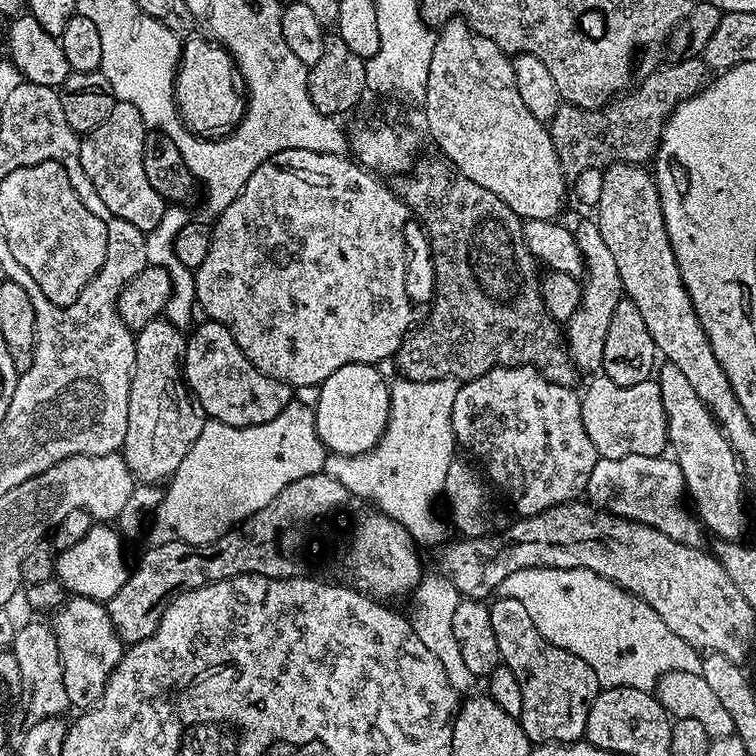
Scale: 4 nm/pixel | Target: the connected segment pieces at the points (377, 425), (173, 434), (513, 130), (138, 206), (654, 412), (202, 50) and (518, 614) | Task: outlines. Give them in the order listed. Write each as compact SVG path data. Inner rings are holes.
M347 364L319 385L320 397L314 401L317 432L329 453L357 456L371 450L382 438L388 425L392 393L380 370L371 364Z
M161 318L150 322L141 332L135 333L135 338L136 369L132 372L130 382L130 410L122 455L128 463L128 469L139 483L159 485L175 474L186 454L190 453L195 439L202 433L206 417L204 409L196 403L184 378L185 333L175 328L167 318Z
M459 18L448 20L447 23L441 25L437 33L434 52L432 52L432 61L430 62L430 70L428 70L427 89L425 91L422 109L424 109L426 114L426 126L435 144L442 150L441 155L455 167L457 172L462 173L466 178L470 178L472 182L477 182L478 186L483 186L486 190L490 190L496 197L502 198L521 219L553 221L556 217L559 217L558 214L564 206L566 183L568 183L560 164L559 149L554 146L553 138L548 132L547 125L535 118L534 114L531 114L530 110L524 105L522 98L519 97L517 79L514 78L513 66L509 55L501 50L496 43L472 31L464 20Z
M116 101L114 110L106 117L102 126L94 126L94 130L83 133L80 142L80 161L86 178L98 190L98 198L106 202L106 210L134 226L142 233L153 232L162 222L162 214L166 210L166 201L150 186L146 179L144 165L144 138L146 125L142 114L138 114L130 102Z
M600 374L582 392L582 420L588 437L596 447L597 457L626 458L630 454L663 456L669 447L668 415L662 406L660 385L655 379L638 382L638 386L618 386Z
M201 38L196 44L183 45L181 47L180 62L177 65L177 74L174 81L174 95L176 98L177 112L180 119L189 131L197 134L216 134L218 130L224 130L243 119L246 102L241 79L238 77L238 69L231 53L223 45L215 41Z
M497 595L488 604L488 609L500 659L513 671L514 678L518 678L518 686L522 688L522 714L518 719L526 738L533 745L579 741L586 730L590 706L601 689L598 674L594 674L582 658L570 654L570 650L562 650L542 638L542 634L538 634L538 626L534 626L530 613L518 598Z

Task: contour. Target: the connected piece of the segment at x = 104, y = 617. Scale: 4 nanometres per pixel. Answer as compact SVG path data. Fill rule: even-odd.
M72 596L55 609L53 616L56 617L51 617L50 623L54 638L58 642L58 654L62 658L62 682L66 686L68 703L76 710L90 708L98 702L114 666L118 666L118 662L124 657L126 645L110 622L107 607L99 600L91 600L85 596Z

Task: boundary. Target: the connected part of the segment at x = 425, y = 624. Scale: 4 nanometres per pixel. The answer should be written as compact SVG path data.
M425 575L410 593L412 629L414 634L418 634L418 638L426 645L426 650L430 650L430 654L434 654L434 658L438 658L442 670L446 670L446 678L450 678L450 686L453 690L457 694L468 694L475 689L472 687L478 684L478 677L470 674L466 661L462 659L462 650L458 650L458 641L454 638L454 614L458 610L462 597L454 586L454 582L450 582L447 576L435 575Z

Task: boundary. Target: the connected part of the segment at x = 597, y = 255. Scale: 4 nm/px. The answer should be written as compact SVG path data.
M588 218L582 221L580 225L575 226L574 233L584 255L586 279L582 284L580 309L566 322L566 346L573 363L581 373L596 374L601 371L604 363L606 330L610 330L610 318L614 314L614 306L618 306L618 302L624 296L624 287L622 278L618 278L618 265L602 239L600 227L595 219Z

